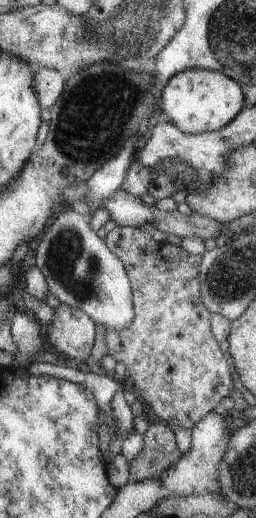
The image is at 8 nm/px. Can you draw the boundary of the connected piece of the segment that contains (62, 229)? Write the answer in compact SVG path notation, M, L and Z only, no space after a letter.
M64 211L54 221L51 221L40 238L34 244L36 250L36 267L47 279L48 291L61 303L81 309L95 323L100 323L108 329L126 329L134 319L134 304L132 303L132 286L124 264L114 255L108 244L92 229L90 218L81 211Z

